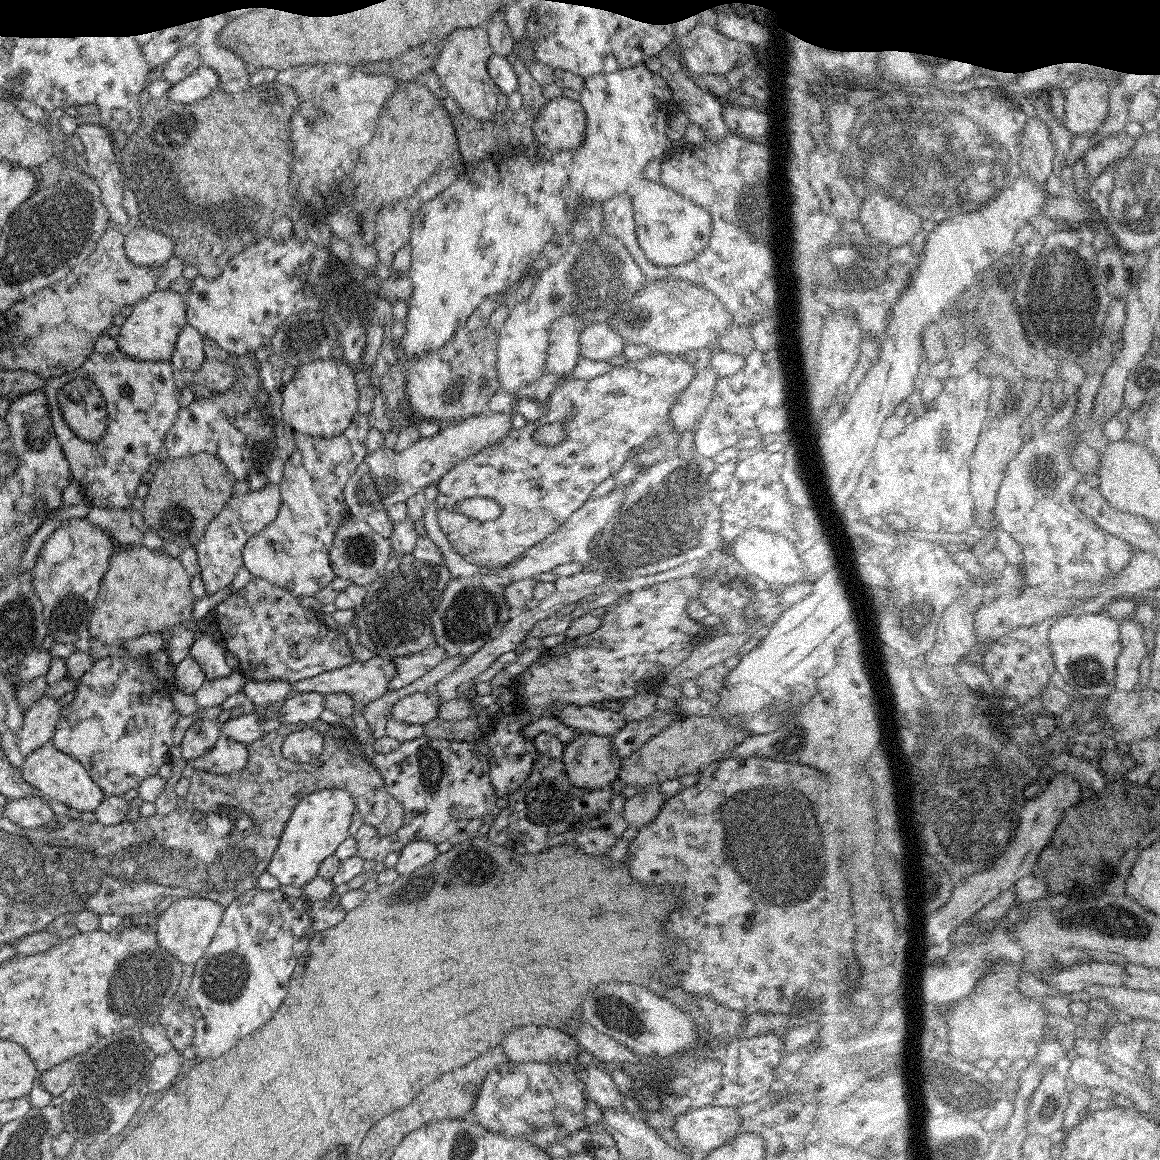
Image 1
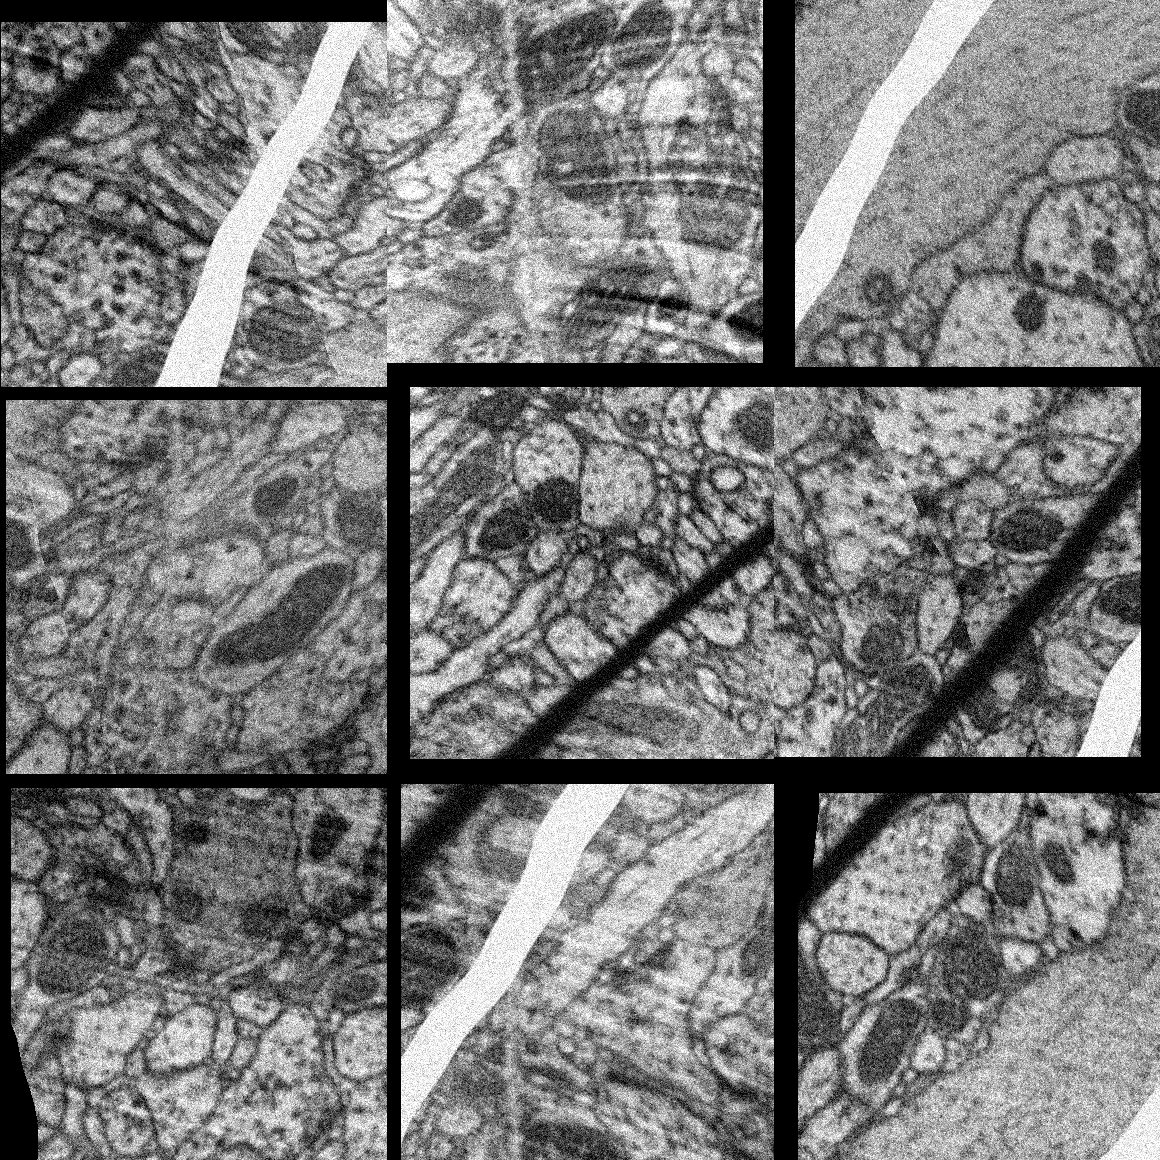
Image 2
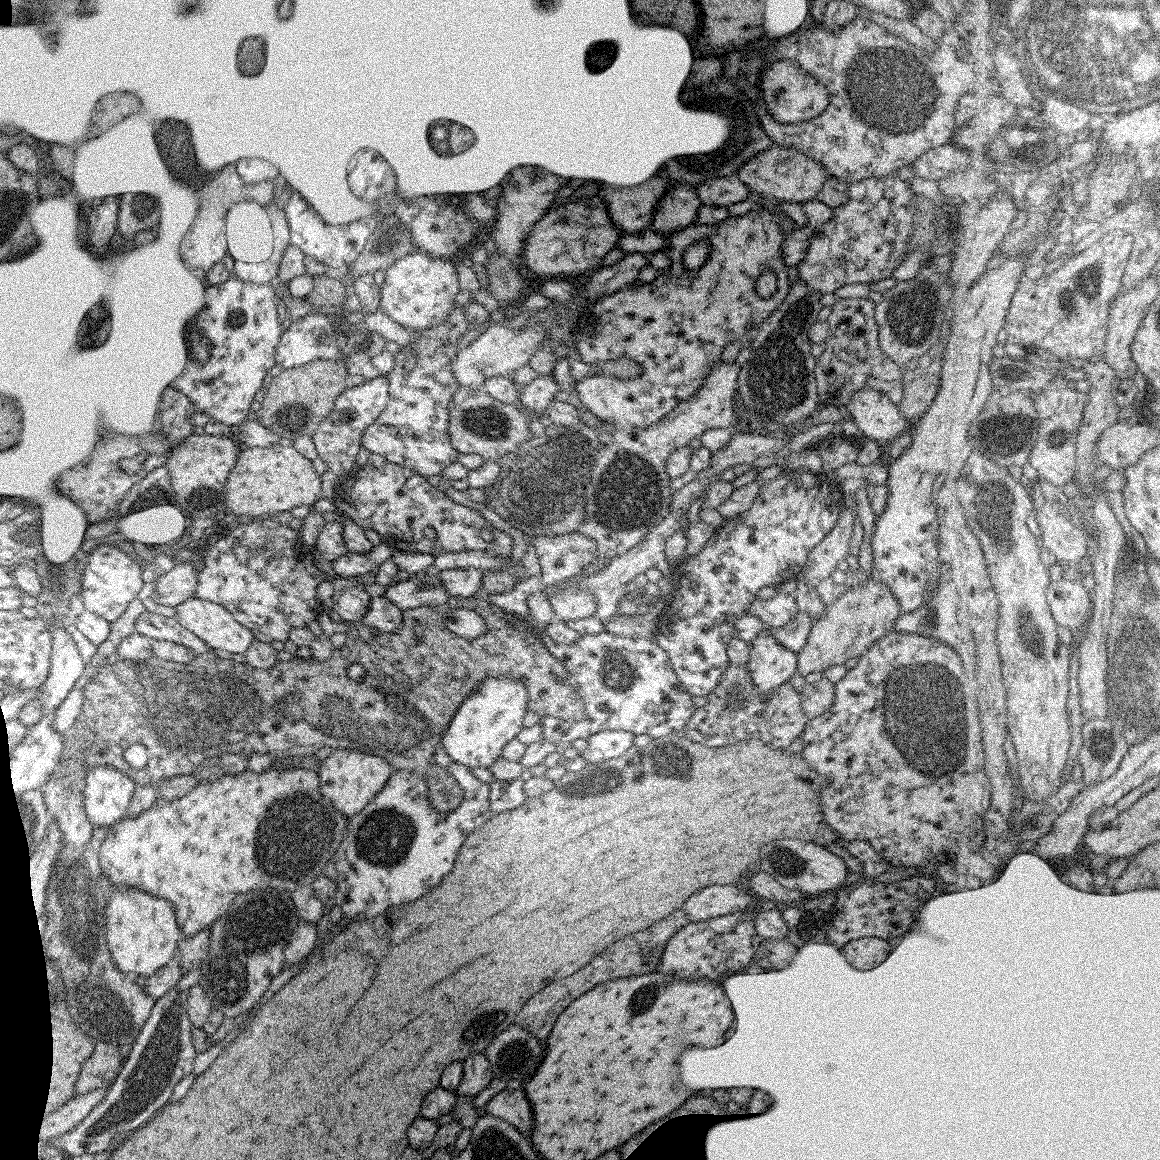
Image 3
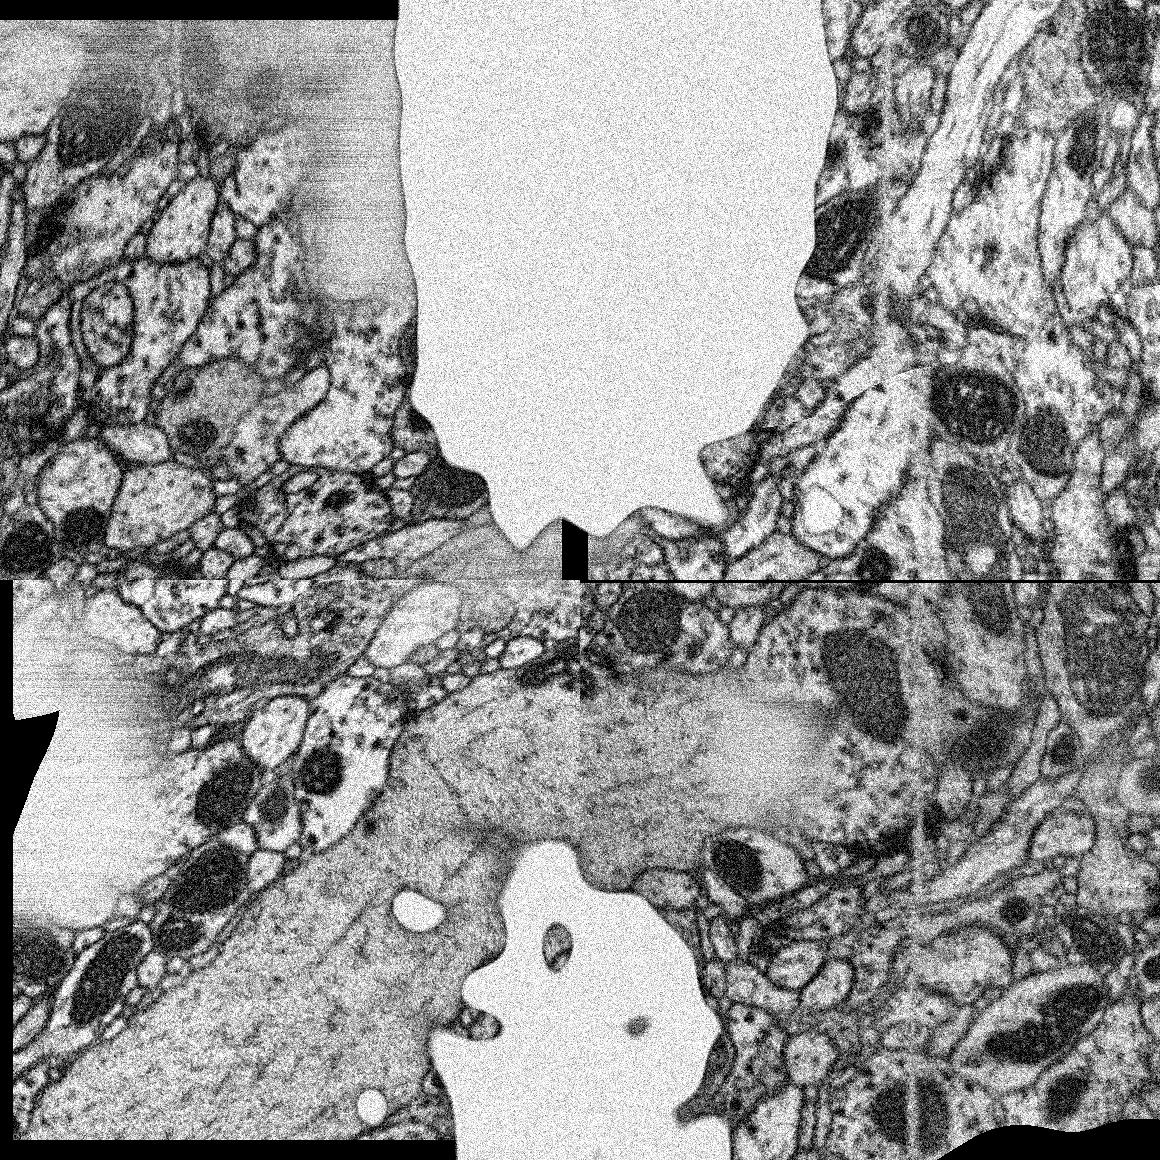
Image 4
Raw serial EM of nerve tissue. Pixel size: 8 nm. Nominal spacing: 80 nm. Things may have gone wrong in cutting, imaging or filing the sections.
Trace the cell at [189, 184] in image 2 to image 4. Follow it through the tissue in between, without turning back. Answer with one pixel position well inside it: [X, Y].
[671, 523]

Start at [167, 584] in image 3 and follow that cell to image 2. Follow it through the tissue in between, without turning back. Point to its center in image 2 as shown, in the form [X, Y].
[579, 574]

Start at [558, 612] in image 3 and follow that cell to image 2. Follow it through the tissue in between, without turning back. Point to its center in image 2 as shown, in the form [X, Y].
[74, 185]

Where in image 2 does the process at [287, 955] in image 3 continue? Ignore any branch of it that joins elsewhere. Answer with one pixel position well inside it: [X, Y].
[1015, 957]

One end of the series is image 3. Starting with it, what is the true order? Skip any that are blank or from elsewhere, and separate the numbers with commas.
3, 1, 4, 2

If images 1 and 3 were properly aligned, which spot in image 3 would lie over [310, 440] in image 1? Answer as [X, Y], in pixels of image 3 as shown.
[410, 327]

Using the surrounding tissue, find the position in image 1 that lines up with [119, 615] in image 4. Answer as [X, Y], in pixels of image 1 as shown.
[59, 766]

